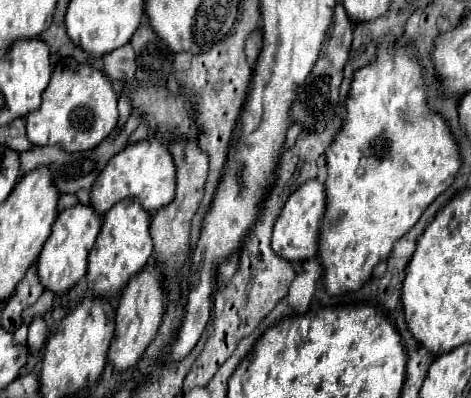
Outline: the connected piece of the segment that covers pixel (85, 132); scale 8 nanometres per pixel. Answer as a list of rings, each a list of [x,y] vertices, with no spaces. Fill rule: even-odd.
[[[62,57],[52,71],[48,89],[42,95],[42,105],[26,115],[28,141],[32,145],[62,145],[68,151],[94,149],[118,123],[118,95],[112,81],[102,71],[80,65],[72,57]]]

